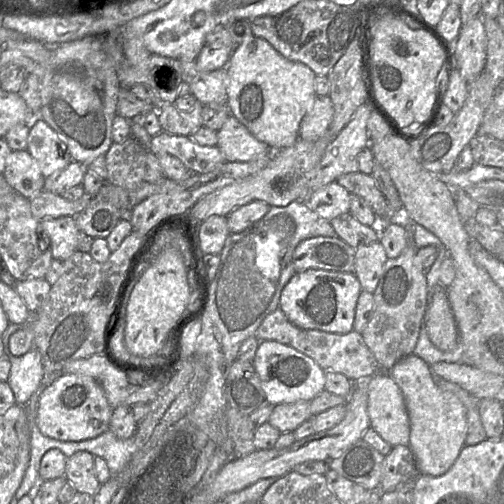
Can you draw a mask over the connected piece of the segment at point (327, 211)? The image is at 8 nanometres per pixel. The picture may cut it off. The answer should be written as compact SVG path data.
M336 181L314 191L307 206L320 217L331 221L335 217L349 213L350 193Z

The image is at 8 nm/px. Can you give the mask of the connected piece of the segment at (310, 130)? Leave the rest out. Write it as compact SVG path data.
M317 96L303 117L299 138L305 141L316 141L325 136L333 120L334 108L329 96Z

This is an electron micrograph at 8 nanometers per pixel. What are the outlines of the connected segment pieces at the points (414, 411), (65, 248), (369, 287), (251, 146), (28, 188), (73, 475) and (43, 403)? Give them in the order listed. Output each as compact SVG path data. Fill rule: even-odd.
M414 353L397 361L389 373L405 400L410 423L409 446L418 469L423 475L443 475L466 445L466 408L456 395L438 387L430 366Z
M74 216L46 218L40 221L40 227L50 239L54 259L65 261L77 250L80 229Z
M379 240L355 249L354 274L362 290L374 294L387 259Z
M233 115L217 131L217 147L226 162L249 162L268 155L272 149L259 141Z
M27 149L12 150L2 174L14 191L29 200L45 189L46 178Z
M79 451L68 457L65 477L77 492L93 498L102 484L95 475L95 457L86 451Z
M66 374L59 376L41 392L36 422L46 437L79 442L109 431L113 411L102 386L95 379L85 375Z

